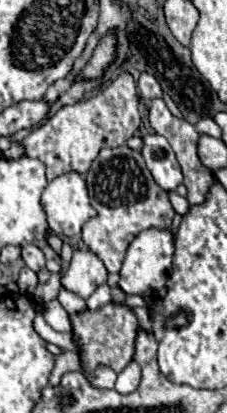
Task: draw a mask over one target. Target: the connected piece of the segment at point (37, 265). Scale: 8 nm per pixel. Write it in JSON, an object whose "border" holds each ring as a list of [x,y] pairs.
{"border":[[[27,243],[27,245],[21,245],[21,257],[25,261],[25,265],[33,271],[39,271],[41,267],[45,267],[45,257],[41,253],[41,249],[33,243]]]}

